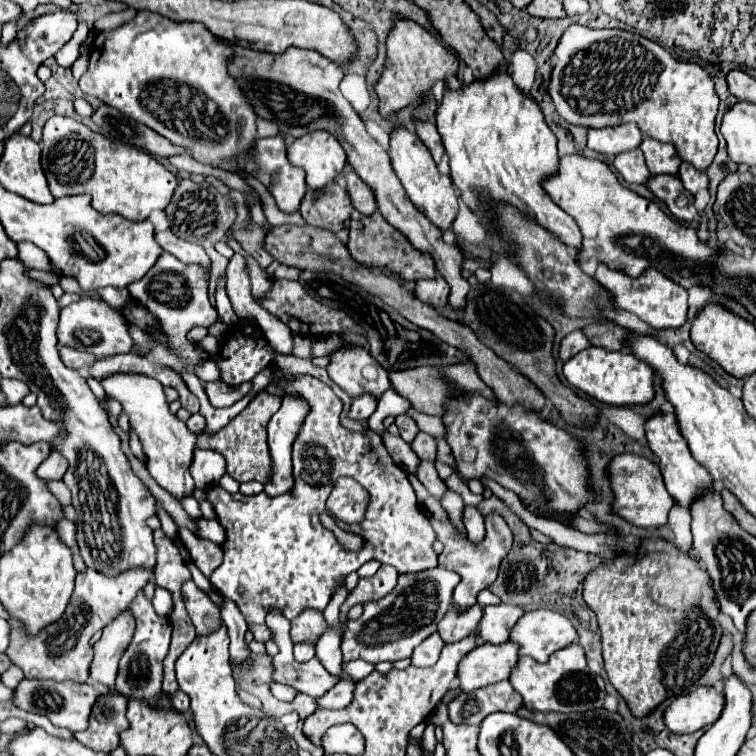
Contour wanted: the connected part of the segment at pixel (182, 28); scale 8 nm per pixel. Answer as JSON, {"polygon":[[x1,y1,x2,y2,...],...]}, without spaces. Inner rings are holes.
{"polygon":[[140,11,134,21,96,35,90,49,88,71,80,77,80,89,110,107,116,107,138,123,148,125,174,145,186,147,196,161,218,169,238,171,234,163,236,155,248,151,256,139,256,113,226,71,228,57,232,57,232,51,226,45,216,43,216,37,204,29,204,25,168,21,168,17,160,17,158,13],[176,83,184,83,216,103,218,113,228,121,224,141,212,141,212,145,208,145,208,141,200,141,200,137,184,137,184,133,176,133,172,125,160,121,160,113,156,113,160,105,156,105,156,101,164,101,170,109,170,97,176,97]]}

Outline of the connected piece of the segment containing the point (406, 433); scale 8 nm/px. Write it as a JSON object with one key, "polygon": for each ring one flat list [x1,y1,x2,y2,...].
{"polygon":[[398,415,396,417,396,425,398,425,398,429,400,429,400,437,404,439,404,441,412,441,416,435,418,435,418,425,416,425,416,421,412,419,412,417,408,417,408,415]]}

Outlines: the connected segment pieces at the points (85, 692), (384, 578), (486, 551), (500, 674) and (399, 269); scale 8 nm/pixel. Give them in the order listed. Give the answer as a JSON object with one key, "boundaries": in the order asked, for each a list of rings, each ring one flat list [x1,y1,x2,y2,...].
{"boundaries":[[[24,679,14,693,14,701,20,709,32,711,38,715,46,715,56,727,66,727,72,733,84,731,88,727,88,719,92,713,92,705,96,705,96,697,102,697,100,691,96,691,88,683,74,683,74,681,38,681,38,679]],[[382,565,376,575,360,579,358,585,356,585,356,589,346,597,344,605,340,607,340,631,344,633,344,625,348,623,348,609,352,605,382,599,384,595,388,595,394,589,396,577,398,577,396,569,392,569,390,565]],[[490,513,484,517,486,521,486,537,480,543,472,543,464,533,460,533,452,521,432,521,432,529,436,531,436,537,444,543,444,551,440,555,440,565,456,571,460,575,460,583,454,589,454,607,460,609,460,613,472,605,476,605,476,597,482,589,490,587,492,581,496,581,496,573,500,569,500,561,508,555,508,549,512,547,512,531,506,525,506,521,498,513]],[[506,641,502,645,484,643,472,649,458,665,458,683,462,693,504,681,510,677,512,665,518,661,518,645]],[[376,211,372,215,360,215,358,219,352,219,350,223,350,239,348,239,348,251,350,255,362,263,364,267,380,267,396,273,408,283,416,283,420,279,432,279,436,277,436,265,434,259,428,253,420,253,412,247,412,243,384,217]]]}

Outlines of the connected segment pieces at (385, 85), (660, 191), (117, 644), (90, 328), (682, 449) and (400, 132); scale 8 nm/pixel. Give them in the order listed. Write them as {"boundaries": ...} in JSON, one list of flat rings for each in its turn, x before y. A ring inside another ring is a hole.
{"boundaries":[[[396,21,396,25,392,25,392,33,388,33,382,75,374,85,380,101,380,115,388,117,408,103,416,103,434,85,436,79,446,79,446,75,454,75,456,71,458,59,426,27,418,25,416,21]],[[652,175,646,187,666,203,668,211,680,221,694,221,698,211,694,207,694,195,688,193,678,175]],[[128,611,120,613,94,643,94,659,90,665,90,679,102,683,110,693,114,691,114,679,118,673,118,661,134,633,134,619]],[[82,297,80,301,64,307,58,321,58,343,70,345,78,351,94,353,96,357,110,357,128,353,134,345,130,337,130,325,118,307,112,307,102,297]],[[656,413,652,417,646,419,644,423,644,431,646,431,646,439,650,443,650,449,654,455,660,457,660,471,664,475,664,483,668,493,684,507,690,507,692,501,706,489,712,489,712,477,710,473,692,457,684,437,678,431,676,425,676,417,672,413]],[[394,125,390,131,390,145,388,145,388,153,392,159,392,169,398,175,406,197,412,201,412,205,424,213,438,229,446,231,450,229,456,213,458,213,458,189,452,185,450,175,442,175,436,169,436,163,430,155,430,151,424,147,424,143,418,139,416,133,408,131,402,125]]]}

